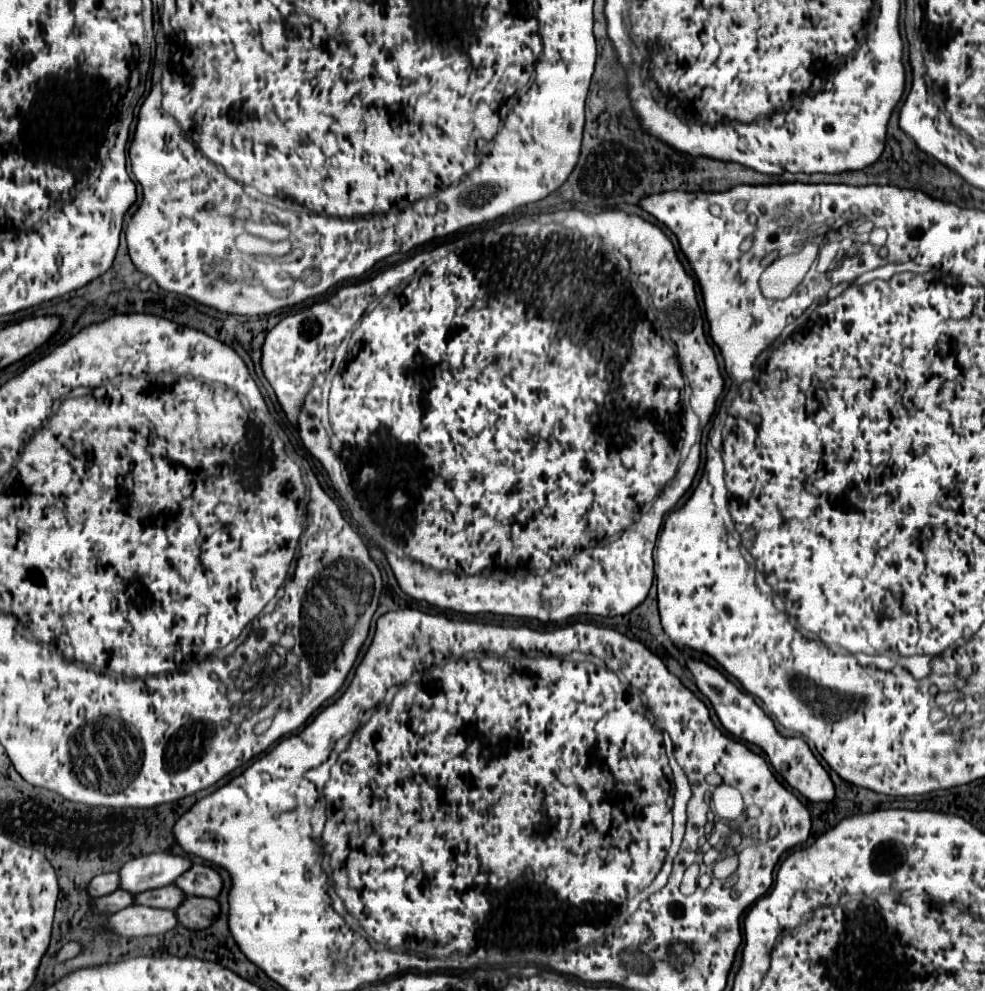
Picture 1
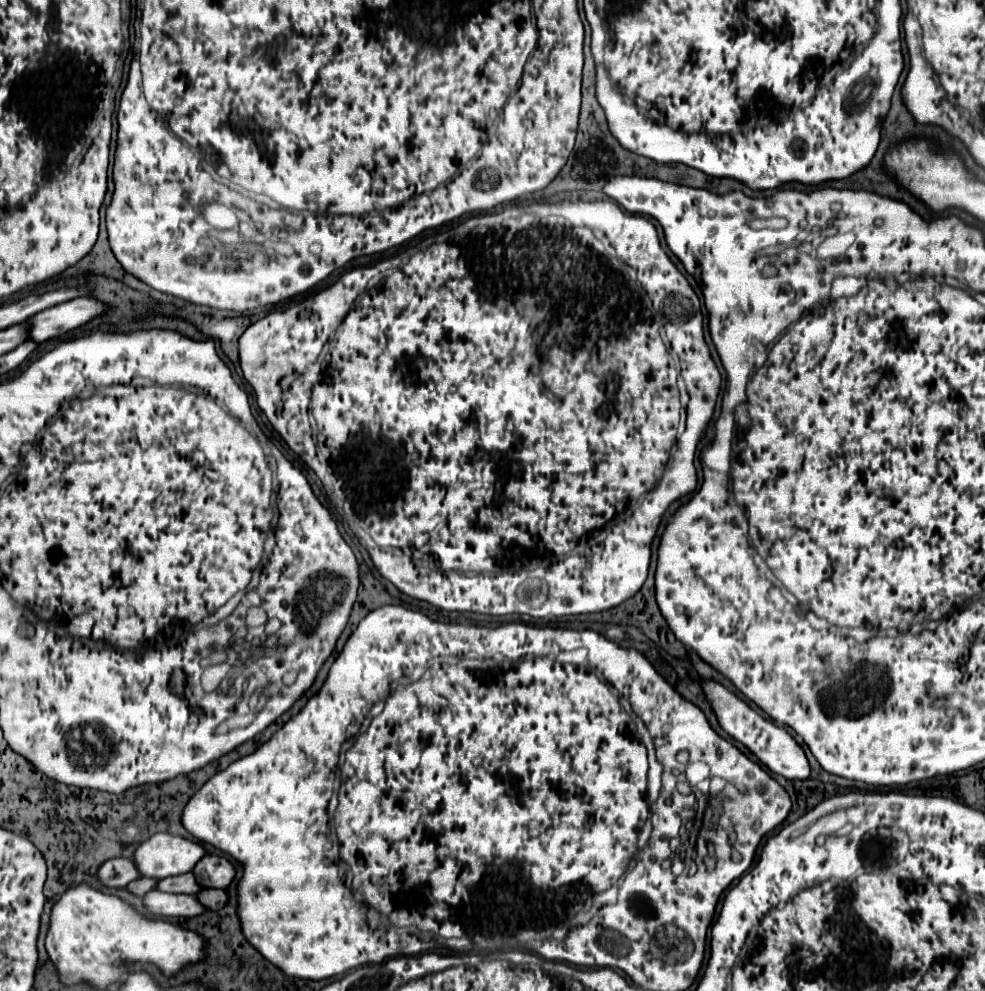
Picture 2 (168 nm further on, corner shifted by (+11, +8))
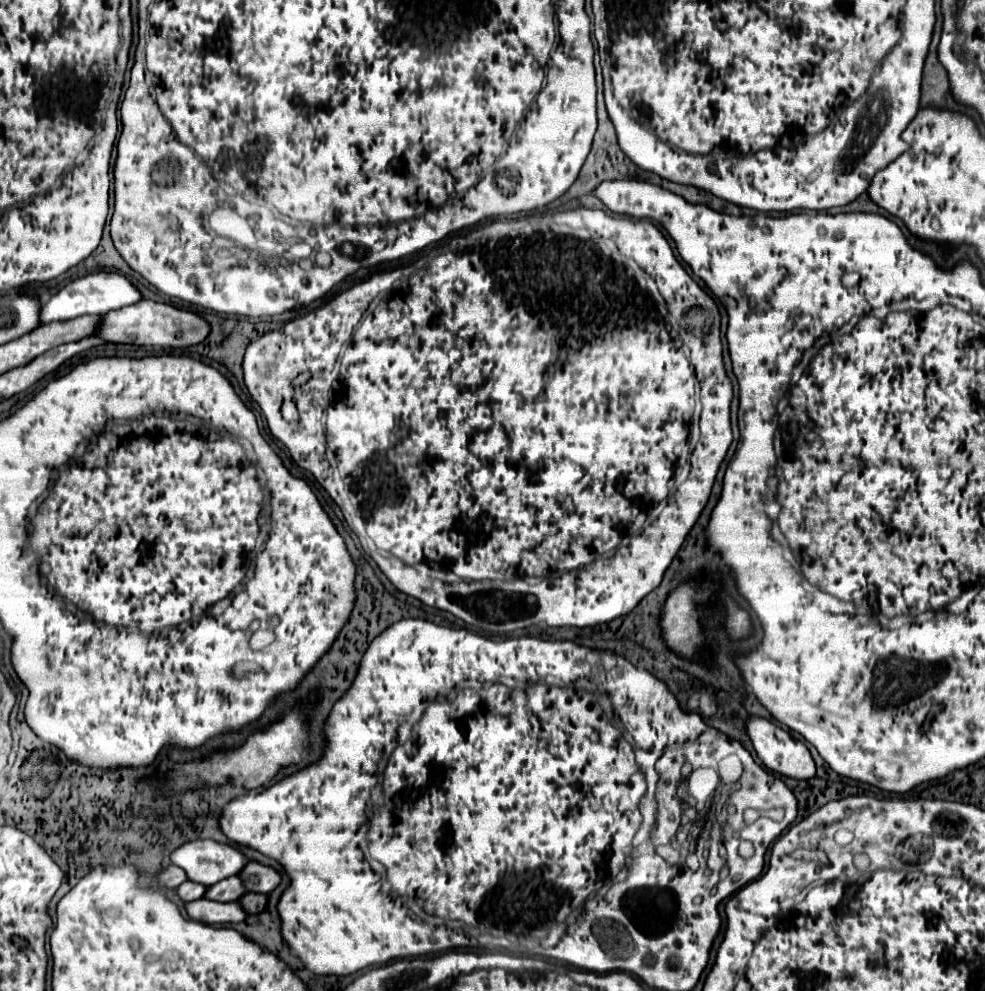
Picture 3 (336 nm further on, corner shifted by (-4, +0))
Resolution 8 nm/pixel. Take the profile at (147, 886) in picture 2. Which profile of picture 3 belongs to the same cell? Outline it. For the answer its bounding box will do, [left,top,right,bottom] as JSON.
[177,880,207,902]

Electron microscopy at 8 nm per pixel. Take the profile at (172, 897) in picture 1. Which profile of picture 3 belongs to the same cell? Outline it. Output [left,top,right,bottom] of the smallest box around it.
[207,878,247,902]

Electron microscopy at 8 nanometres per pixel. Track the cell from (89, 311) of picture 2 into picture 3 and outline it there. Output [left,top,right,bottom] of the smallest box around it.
[97,300,211,350]

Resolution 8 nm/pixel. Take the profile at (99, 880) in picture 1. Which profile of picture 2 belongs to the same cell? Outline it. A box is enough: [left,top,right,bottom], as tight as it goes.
[98,858,138,888]

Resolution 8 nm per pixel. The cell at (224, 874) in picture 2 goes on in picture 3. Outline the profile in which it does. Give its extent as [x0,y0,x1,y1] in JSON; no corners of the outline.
[239,862,281,894]

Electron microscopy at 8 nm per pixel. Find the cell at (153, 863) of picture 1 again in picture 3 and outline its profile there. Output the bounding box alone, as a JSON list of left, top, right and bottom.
[171,840,249,884]

